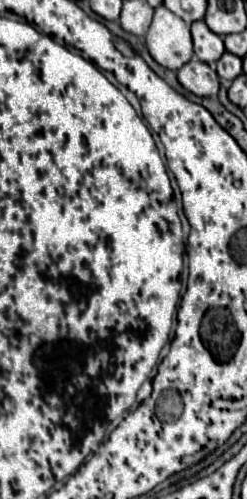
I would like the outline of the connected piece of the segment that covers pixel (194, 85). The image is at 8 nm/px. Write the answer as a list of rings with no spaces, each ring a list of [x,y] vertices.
[[[193,57],[189,63],[185,63],[177,71],[177,79],[187,91],[199,97],[215,97],[219,91],[217,73],[207,63],[199,61],[197,57]]]

